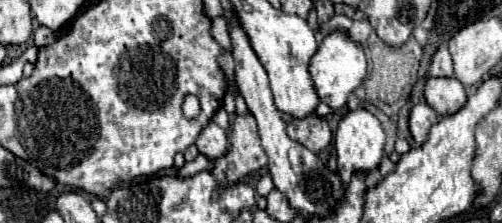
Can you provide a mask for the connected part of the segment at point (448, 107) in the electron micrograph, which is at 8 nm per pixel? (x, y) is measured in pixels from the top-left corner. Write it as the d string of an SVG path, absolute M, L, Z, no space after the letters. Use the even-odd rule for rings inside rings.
M429 78L425 84L425 100L439 116L451 116L465 106L467 94L457 78Z

